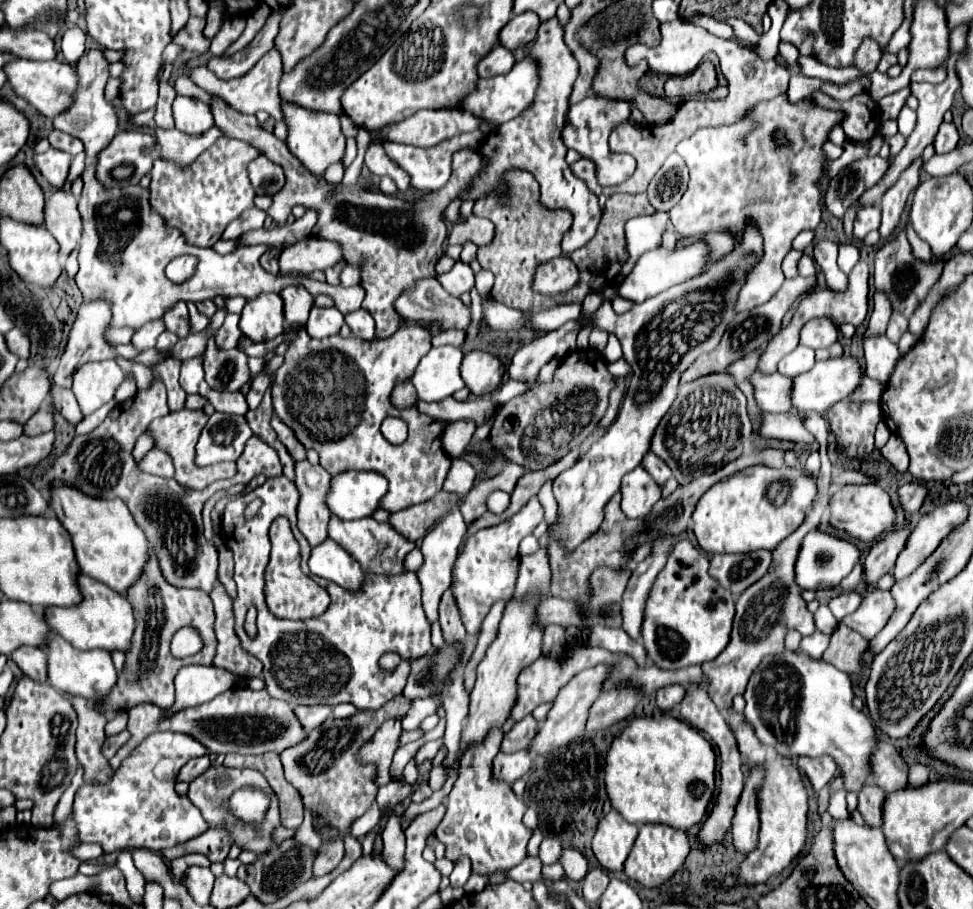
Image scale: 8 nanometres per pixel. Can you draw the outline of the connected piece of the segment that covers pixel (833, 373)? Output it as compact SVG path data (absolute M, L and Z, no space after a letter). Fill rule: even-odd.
M842 355L836 359L828 359L828 361L818 361L810 371L794 377L792 407L824 413L834 403L840 403L842 399L850 397L856 391L856 387L860 387L862 379L864 379L864 371L862 371L858 359L852 355Z

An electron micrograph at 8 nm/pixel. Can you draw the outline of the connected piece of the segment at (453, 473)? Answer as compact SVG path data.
M452 459L452 467L448 473L448 479L444 481L444 489L448 493L458 495L458 499L464 499L472 491L472 473L466 461Z

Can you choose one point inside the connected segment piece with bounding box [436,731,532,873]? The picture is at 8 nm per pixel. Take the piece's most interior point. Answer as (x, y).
(483, 820)

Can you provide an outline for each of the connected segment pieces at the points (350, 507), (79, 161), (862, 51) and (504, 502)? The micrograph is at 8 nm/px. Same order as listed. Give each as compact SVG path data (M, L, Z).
M344 471L332 477L326 507L338 519L370 517L386 489L388 481L376 471Z
M83 150L82 153L74 156L70 165L69 173L67 176L66 183L63 187L64 191L69 191L71 188L71 184L74 178L80 177L83 169L84 169L84 162L85 162L85 151Z
M866 37L866 39L862 41L862 45L858 47L858 51L856 51L852 65L854 65L854 67L860 67L860 69L866 71L866 73L870 73L870 71L876 69L880 57L882 57L880 45L878 45L874 39Z
M494 491L494 493L490 493L488 495L488 499L486 499L486 507L488 507L488 511L490 513L504 513L504 509L508 509L508 505L510 505L510 495L508 493L504 493L504 491Z

